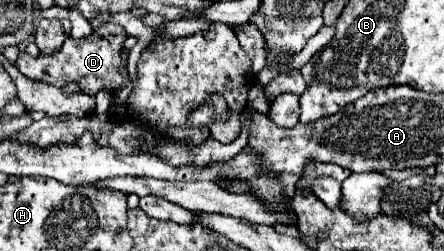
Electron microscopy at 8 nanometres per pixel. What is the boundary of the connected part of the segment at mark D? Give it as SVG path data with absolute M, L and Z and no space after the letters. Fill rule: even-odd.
M107 23L107 25L101 25L99 29L95 29L89 39L75 41L75 39L67 37L63 47L57 51L57 55L41 53L37 57L31 57L31 55L23 53L17 59L17 69L23 75L27 75L29 79L39 79L39 81L45 81L55 87L61 87L61 83L77 81L77 83L81 83L81 89L87 95L95 95L99 89L115 91L127 83L127 69L125 69L125 65L121 65L121 55L119 55L125 37L127 37L127 33L123 27Z

